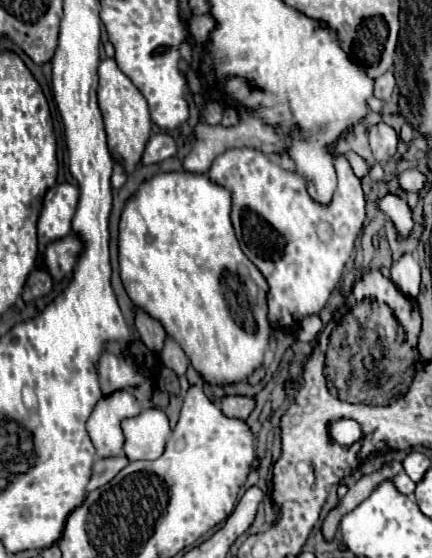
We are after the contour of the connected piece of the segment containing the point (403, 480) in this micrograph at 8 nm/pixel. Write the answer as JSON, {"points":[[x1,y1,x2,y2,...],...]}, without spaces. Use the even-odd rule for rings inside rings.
{"points":[[400,471,400,473,392,479,392,483,394,483,394,487,396,487,400,493,404,493,404,495,412,495,412,493,414,493,414,487,416,487,416,483,414,483,404,471]]}

